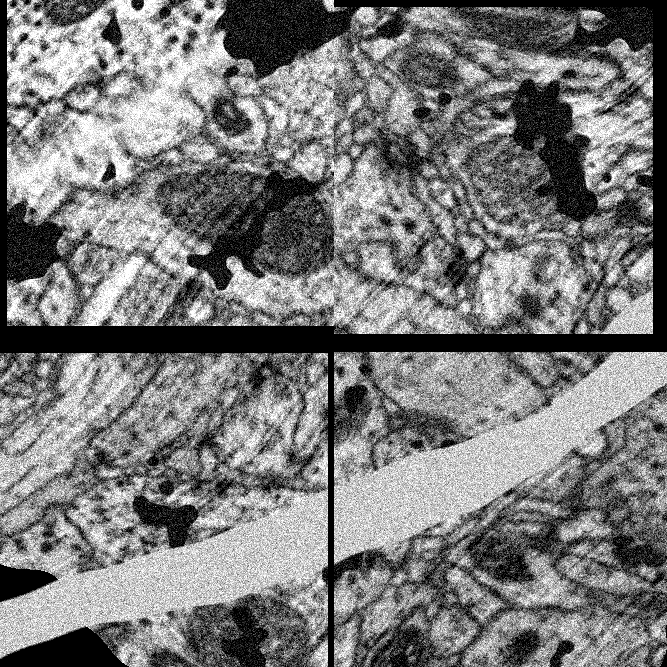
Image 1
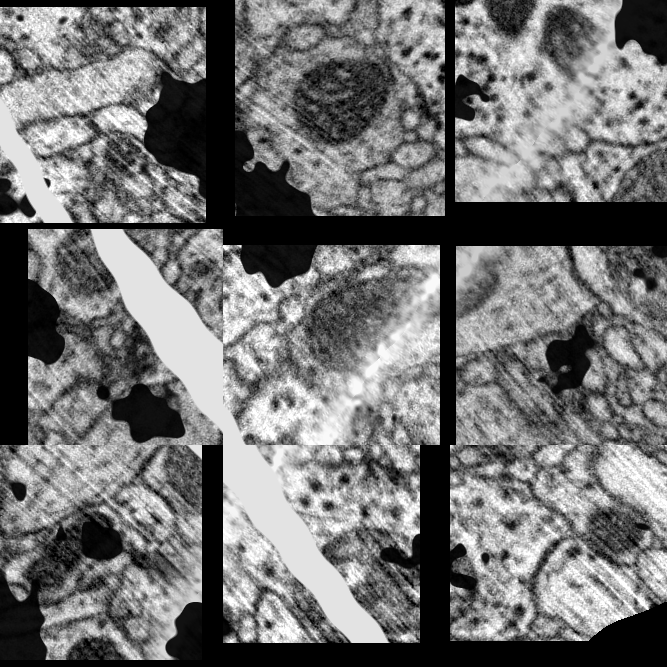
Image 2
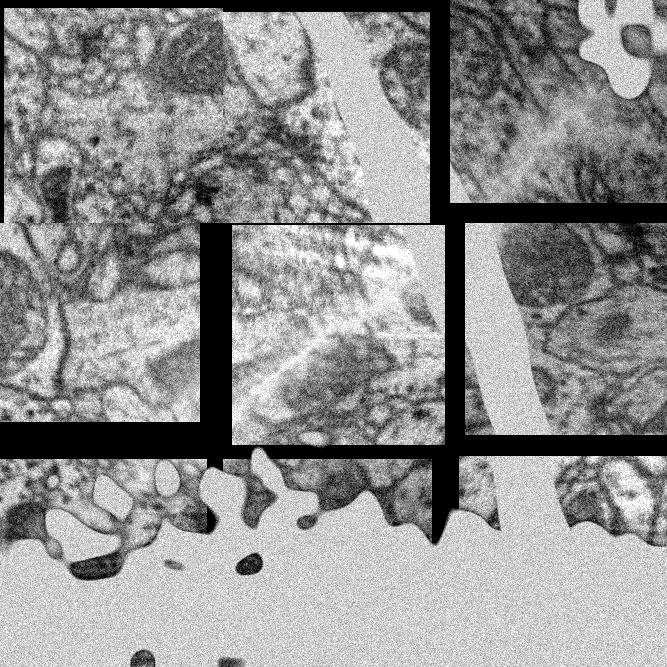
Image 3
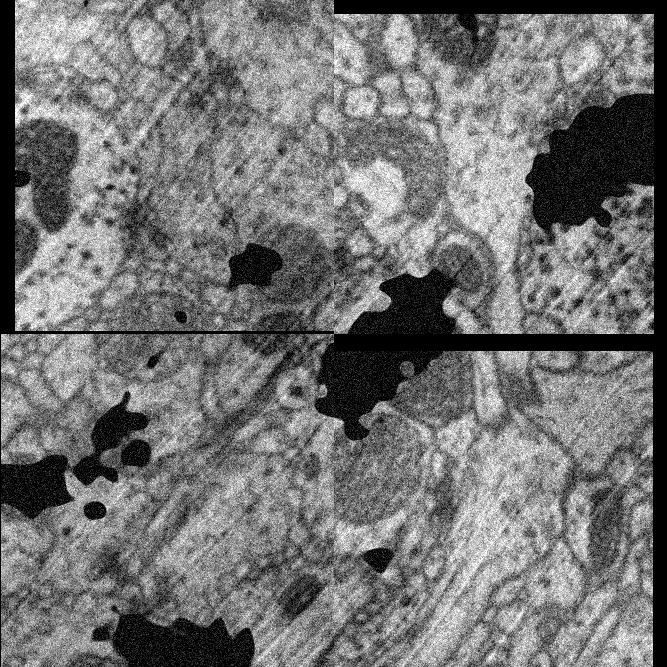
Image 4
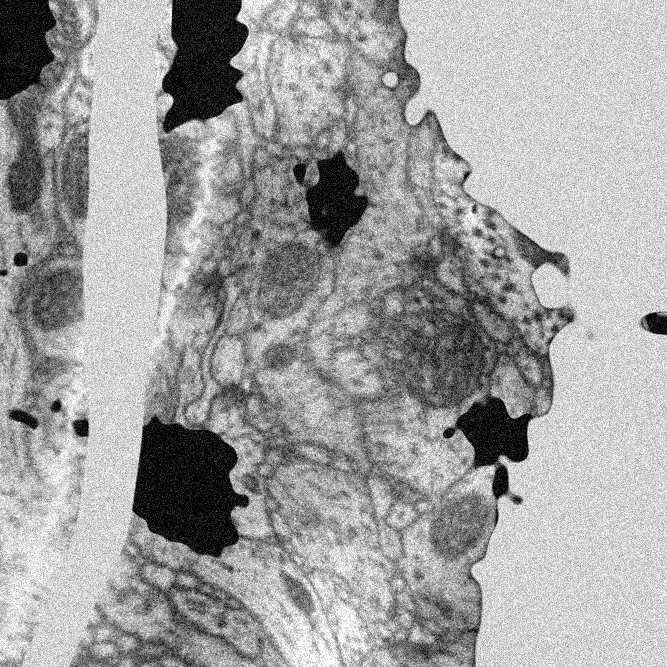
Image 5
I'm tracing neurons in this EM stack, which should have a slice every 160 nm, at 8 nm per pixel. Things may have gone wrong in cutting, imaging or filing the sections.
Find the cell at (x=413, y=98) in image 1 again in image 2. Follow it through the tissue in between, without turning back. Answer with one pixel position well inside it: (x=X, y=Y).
(x=179, y=205)

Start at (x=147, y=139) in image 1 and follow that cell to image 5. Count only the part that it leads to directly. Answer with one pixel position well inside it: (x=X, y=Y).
(x=514, y=402)

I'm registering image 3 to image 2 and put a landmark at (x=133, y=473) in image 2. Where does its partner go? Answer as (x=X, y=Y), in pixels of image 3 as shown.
(x=614, y=294)

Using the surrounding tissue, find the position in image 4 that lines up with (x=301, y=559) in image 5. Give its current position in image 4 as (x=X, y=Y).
(x=286, y=557)

